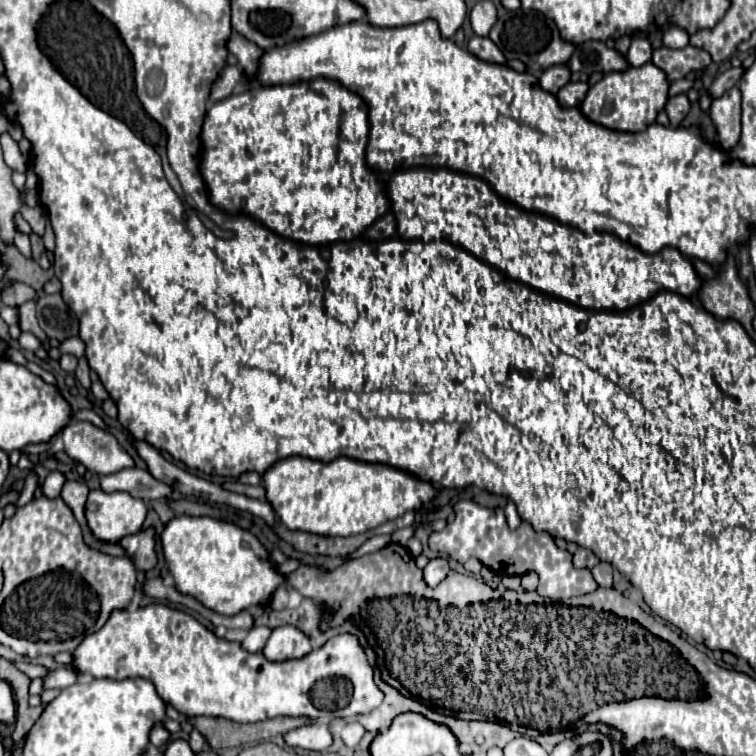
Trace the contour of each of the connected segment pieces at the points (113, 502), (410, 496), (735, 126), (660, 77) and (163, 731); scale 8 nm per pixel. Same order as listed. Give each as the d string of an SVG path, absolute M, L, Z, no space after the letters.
M90 491L86 501L86 521L92 535L108 545L120 543L122 537L134 535L142 529L146 519L146 505L130 493Z
M286 457L286 459L276 461L262 475L262 483L266 487L268 503L274 507L280 521L284 517L282 523L290 531L306 531L306 533L314 533L322 537L350 537L350 535L364 533L368 529L382 525L384 521L404 515L404 511L418 511L420 507L430 503L438 493L430 483L420 481L412 477L410 473L404 473L404 471L398 471L394 467L380 465L380 463L356 461L350 457L338 457L330 463L312 461L306 457Z
M732 87L720 99L712 101L710 119L716 125L720 145L732 149L740 141L740 89Z
M646 63L642 67L628 67L622 73L610 73L602 77L596 85L588 89L588 95L582 101L580 111L588 121L596 125L604 125L614 131L638 133L654 123L656 115L664 109L666 101L668 101L666 75L654 63Z
M162 723L154 725L154 729L152 729L152 733L150 733L150 743L156 745L156 747L162 747L162 745L168 743L168 739L170 739L168 729L166 729Z

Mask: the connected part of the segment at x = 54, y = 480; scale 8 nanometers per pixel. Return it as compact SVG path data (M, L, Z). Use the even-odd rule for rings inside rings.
M54 471L54 473L50 473L48 477L46 477L46 481L42 483L42 489L44 489L44 495L46 497L50 497L50 499L54 499L54 497L58 497L60 495L60 491L62 491L62 485L64 485L64 475L62 473L58 473L58 471Z

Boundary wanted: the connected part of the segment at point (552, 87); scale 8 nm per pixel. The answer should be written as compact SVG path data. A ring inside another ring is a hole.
M554 65L540 75L540 87L552 95L556 95L558 89L568 81L570 81L570 71L566 69L566 65Z

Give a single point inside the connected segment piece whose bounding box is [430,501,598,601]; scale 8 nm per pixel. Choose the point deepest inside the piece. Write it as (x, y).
(481, 532)

